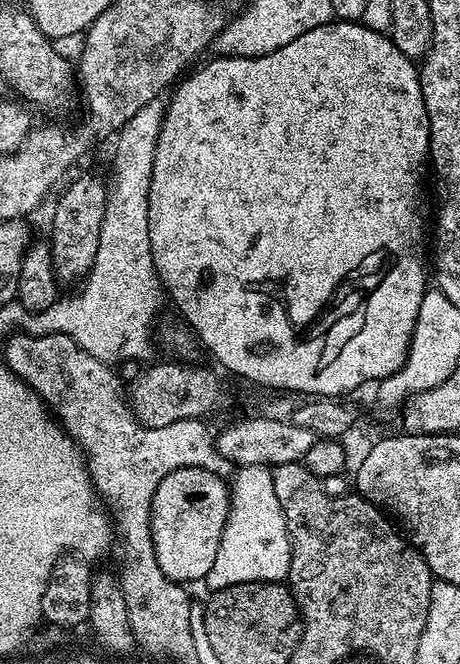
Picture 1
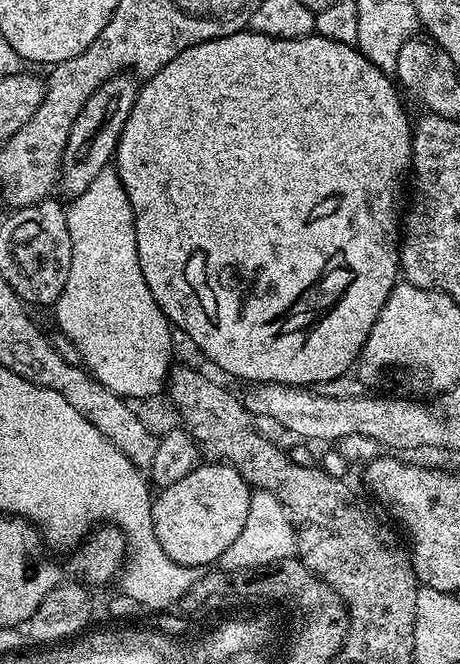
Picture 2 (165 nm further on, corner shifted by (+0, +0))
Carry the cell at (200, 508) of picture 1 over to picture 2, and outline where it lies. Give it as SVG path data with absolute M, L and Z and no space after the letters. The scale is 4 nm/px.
M219 462L201 463L186 478L178 478L178 482L159 489L152 502L152 517L154 534L158 534L162 550L182 566L207 569L215 565L234 543L234 538L242 534L252 493L253 489L238 470Z

